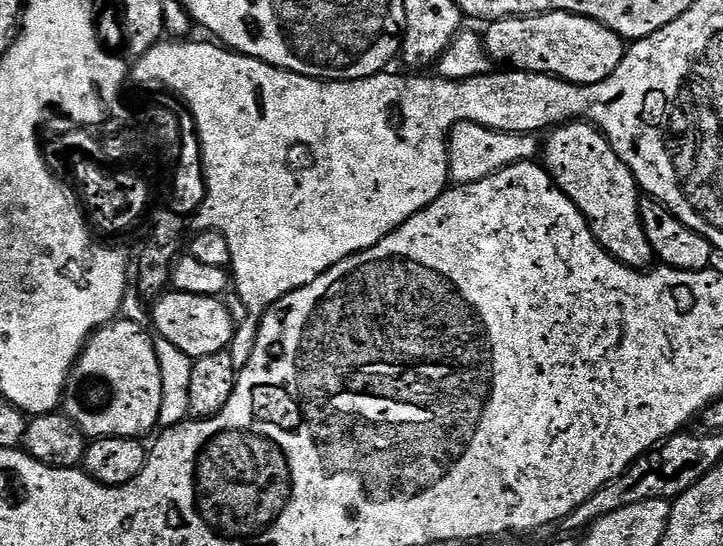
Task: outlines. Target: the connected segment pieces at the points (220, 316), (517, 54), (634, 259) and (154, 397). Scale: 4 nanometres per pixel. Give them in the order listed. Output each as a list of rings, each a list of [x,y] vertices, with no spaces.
[[[169,290],[151,305],[152,320],[156,323],[159,339],[174,342],[193,361],[204,356],[227,352],[233,347],[237,321],[232,321],[232,312],[223,299],[214,296],[195,296],[189,292]]]
[[[538,12],[534,16],[505,16],[502,20],[493,20],[487,25],[488,33],[483,33],[484,49],[497,65],[507,66],[517,72],[537,72],[547,76],[556,76],[571,84],[597,84],[622,62],[626,51],[626,42],[614,30],[602,26],[585,16],[575,16],[569,12]]]
[[[569,122],[567,124],[561,124],[549,131],[547,133],[546,139],[548,141],[543,141],[542,144],[542,156],[544,152],[544,160],[542,159],[543,167],[547,168],[552,179],[555,180],[556,184],[561,188],[561,190],[568,195],[570,202],[574,202],[574,206],[578,206],[578,210],[583,214],[583,216],[588,220],[588,225],[590,230],[594,234],[594,238],[599,244],[610,253],[613,258],[620,260],[627,268],[634,268],[637,270],[647,270],[653,267],[654,264],[654,253],[652,247],[650,246],[650,238],[646,238],[646,230],[644,229],[644,219],[640,216],[640,202],[642,199],[642,189],[639,184],[637,184],[634,174],[630,170],[630,166],[626,166],[626,162],[622,162],[622,158],[618,158],[618,154],[610,146],[610,142],[604,136],[604,133],[596,127],[595,124],[590,124],[587,122]]]
[[[117,318],[105,328],[99,328],[88,340],[80,357],[76,360],[76,367],[70,377],[73,385],[80,387],[84,395],[84,404],[92,415],[92,420],[84,420],[82,427],[85,432],[98,438],[109,436],[130,436],[144,438],[155,424],[161,423],[160,411],[164,402],[162,388],[162,370],[153,337],[148,337],[132,320]]]

